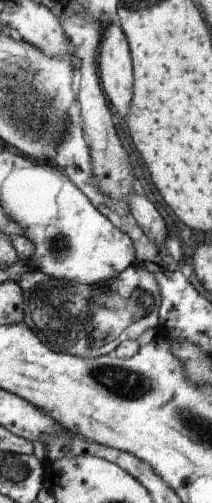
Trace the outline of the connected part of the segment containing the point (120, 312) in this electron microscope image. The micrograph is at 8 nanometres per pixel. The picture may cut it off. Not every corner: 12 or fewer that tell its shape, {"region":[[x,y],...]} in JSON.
{"region":[[137,265],[90,286],[21,273],[23,323],[85,360],[159,325]]}

